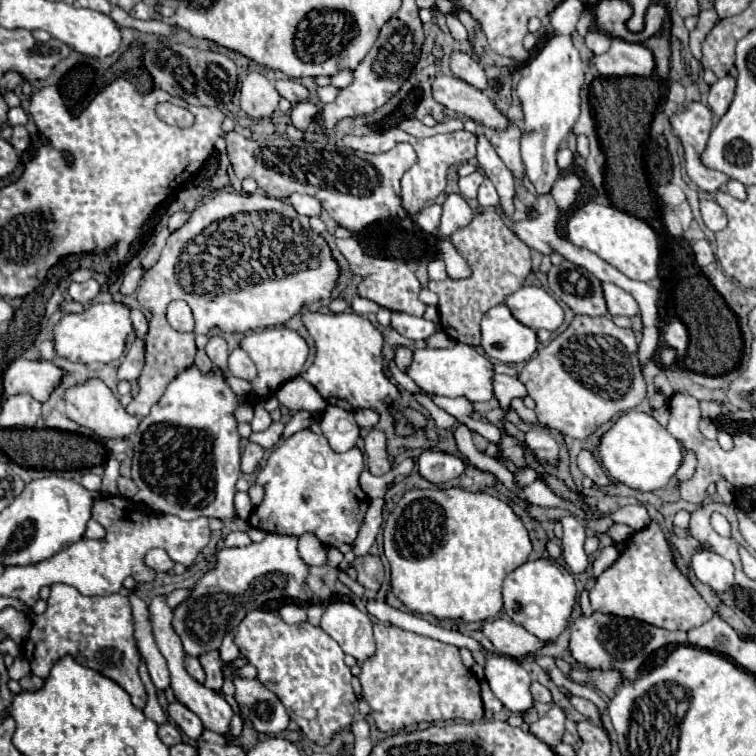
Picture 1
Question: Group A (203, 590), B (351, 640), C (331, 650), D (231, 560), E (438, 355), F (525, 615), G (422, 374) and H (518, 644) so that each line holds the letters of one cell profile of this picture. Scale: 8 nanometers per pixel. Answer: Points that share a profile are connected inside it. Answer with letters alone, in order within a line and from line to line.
A D
B
C
E G
F
H

